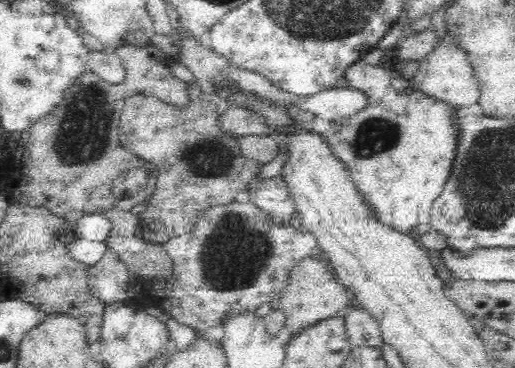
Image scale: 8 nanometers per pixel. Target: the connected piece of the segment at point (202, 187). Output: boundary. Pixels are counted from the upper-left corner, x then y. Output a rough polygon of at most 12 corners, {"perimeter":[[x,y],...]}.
{"perimeter":[[131,95],[121,144],[157,175],[137,215],[159,245],[235,201],[261,165],[219,127],[228,99]]}

